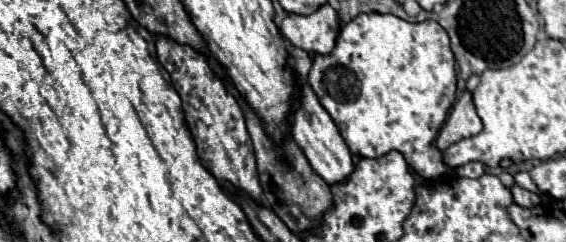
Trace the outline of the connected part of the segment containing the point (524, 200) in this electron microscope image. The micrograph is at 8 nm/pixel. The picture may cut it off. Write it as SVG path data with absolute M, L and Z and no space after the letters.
M514 186L512 188L512 196L514 196L514 202L518 204L518 206L522 206L522 208L532 208L534 206L534 194L532 192L528 192L528 190L524 190L524 188L520 188L520 186Z

